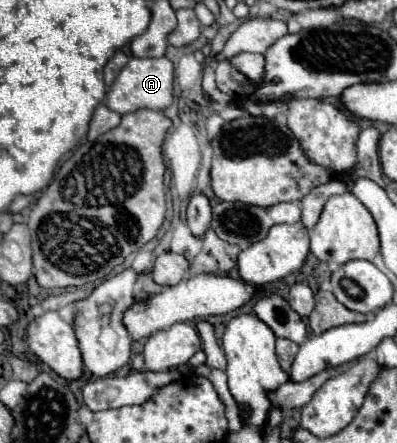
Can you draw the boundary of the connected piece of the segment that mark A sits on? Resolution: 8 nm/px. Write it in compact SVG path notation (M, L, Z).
M131 58L115 78L109 94L107 108L117 114L129 114L139 108L165 110L173 102L173 64L167 58Z

